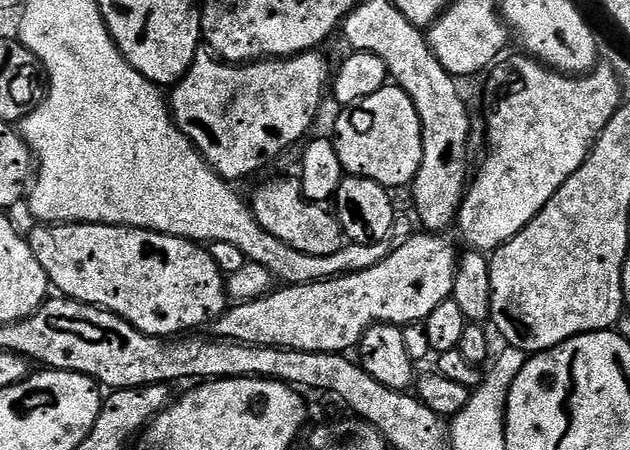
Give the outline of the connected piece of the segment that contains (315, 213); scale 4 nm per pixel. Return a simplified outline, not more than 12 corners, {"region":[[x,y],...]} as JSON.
{"region":[[297,176],[250,197],[259,226],[303,254],[346,243],[335,214]]}

